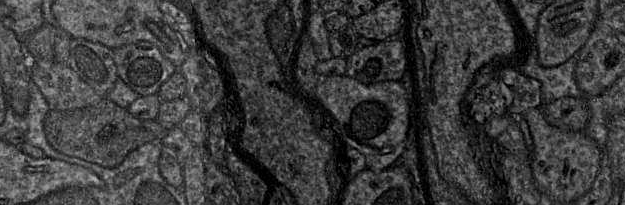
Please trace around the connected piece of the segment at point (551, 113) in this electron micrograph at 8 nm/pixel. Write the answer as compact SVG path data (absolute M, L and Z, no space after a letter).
M562 97L540 106L546 121L557 128L584 131L589 119L585 98Z

